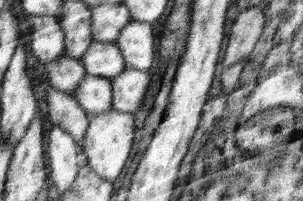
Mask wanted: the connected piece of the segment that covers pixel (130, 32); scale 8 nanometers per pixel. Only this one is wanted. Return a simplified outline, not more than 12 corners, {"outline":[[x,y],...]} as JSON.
{"outline":[[130,21],[114,43],[132,69],[154,64],[150,23]]}

